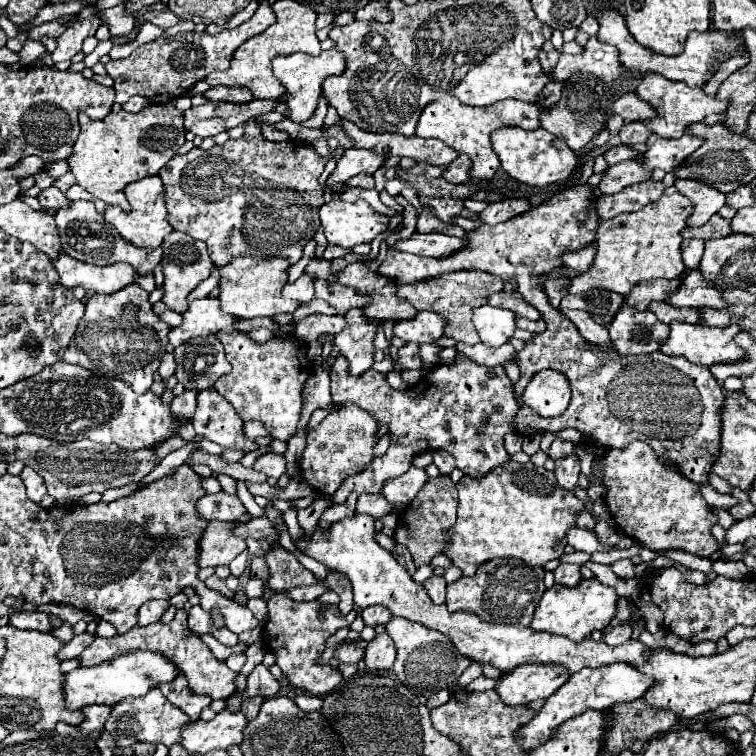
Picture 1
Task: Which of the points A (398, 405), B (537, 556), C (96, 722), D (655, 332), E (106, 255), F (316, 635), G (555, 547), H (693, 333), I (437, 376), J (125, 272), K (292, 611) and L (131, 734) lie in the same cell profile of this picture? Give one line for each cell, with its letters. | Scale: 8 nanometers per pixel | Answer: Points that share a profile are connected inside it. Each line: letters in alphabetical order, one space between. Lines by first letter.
A I
B G
C
D
E
F K
H
J
L

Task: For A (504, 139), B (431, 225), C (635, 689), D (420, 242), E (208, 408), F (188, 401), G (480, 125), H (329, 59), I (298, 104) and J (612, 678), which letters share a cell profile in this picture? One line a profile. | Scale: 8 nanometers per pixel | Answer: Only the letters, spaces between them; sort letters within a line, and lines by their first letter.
A
B
C J
D
E
F
G
H I

